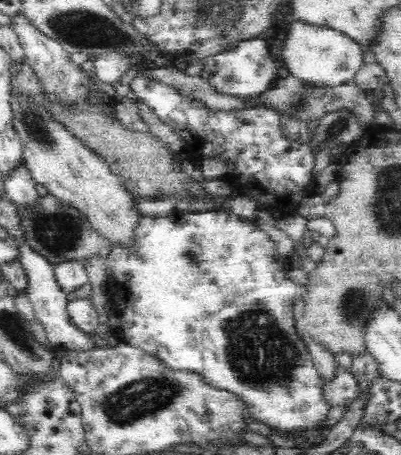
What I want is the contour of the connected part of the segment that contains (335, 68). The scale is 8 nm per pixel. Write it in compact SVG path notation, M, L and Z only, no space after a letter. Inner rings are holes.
M296 18L290 23L288 37L282 47L282 59L289 73L302 81L327 84L330 87L353 82L356 73L369 58L363 46L353 37L326 25L314 25Z

